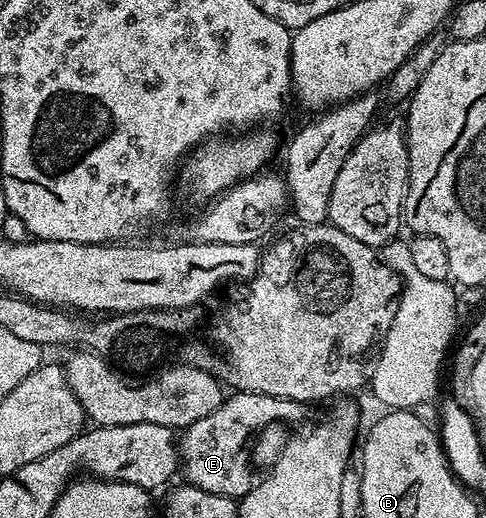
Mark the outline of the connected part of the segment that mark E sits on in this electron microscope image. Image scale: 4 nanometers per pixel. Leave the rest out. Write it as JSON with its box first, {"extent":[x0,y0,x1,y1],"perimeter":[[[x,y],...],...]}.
{"extent":[177,391,308,501],"perimeter":[[[240,391],[223,398],[220,406],[208,417],[200,417],[181,432],[177,440],[181,474],[186,474],[185,482],[191,487],[199,487],[208,493],[223,495],[238,501],[252,486],[250,471],[242,460],[242,450],[250,438],[257,436],[267,427],[298,423],[308,411],[307,404],[288,401],[280,397],[268,397],[264,393]]]}

